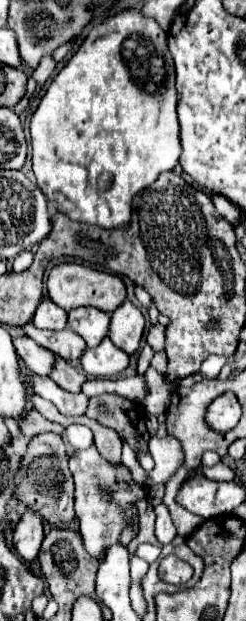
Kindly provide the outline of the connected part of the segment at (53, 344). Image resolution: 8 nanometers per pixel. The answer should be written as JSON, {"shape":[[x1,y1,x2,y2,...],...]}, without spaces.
{"shape":[[26,323,26,325,22,325,22,331,28,337,32,337,38,345,42,345,42,347,58,353,66,361,80,359,80,355,86,349,86,343,82,341,82,337,78,337,70,329,64,329,64,331,48,331,48,329,38,329,32,323]]}

